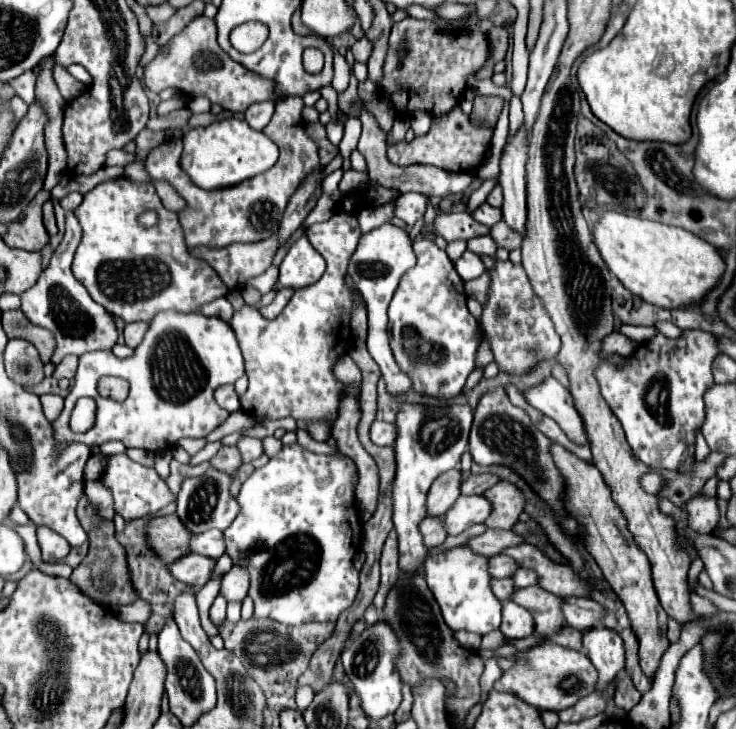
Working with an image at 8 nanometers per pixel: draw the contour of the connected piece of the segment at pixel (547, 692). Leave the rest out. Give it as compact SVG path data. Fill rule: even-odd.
M546 640L538 646L516 652L514 666L504 670L502 678L494 682L494 690L514 694L526 704L536 706L540 710L560 712L564 708L574 706L580 698L592 694L596 680L598 680L596 668L592 666L584 652L576 652Z

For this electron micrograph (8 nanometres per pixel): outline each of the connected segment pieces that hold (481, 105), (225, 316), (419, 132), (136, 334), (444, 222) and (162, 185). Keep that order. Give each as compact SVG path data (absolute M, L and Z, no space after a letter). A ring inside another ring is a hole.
M476 96L474 98L474 110L470 114L472 122L476 122L478 126L488 126L494 128L498 122L498 116L502 112L504 100L500 96Z
M216 298L216 300L208 302L208 304L204 304L198 312L204 314L204 316L218 316L218 318L222 318L224 322L228 322L228 320L232 318L234 308L230 306L230 302L228 302L226 298Z
M412 114L410 122L412 122L412 130L414 130L416 138L424 136L430 130L430 116L428 114L416 114L416 116Z
M130 322L130 324L126 324L126 328L124 328L126 346L136 348L144 340L146 332L148 332L148 322Z
M442 212L442 216L438 216L430 226L424 226L422 232L434 230L438 236L442 236L446 242L454 242L454 240L472 240L474 236L484 236L490 232L488 226L482 226L476 222L476 230L474 230L474 220L470 214L466 212Z
M156 182L154 186L156 186L156 192L158 192L158 196L160 196L164 208L178 212L178 210L182 210L182 208L186 206L184 200L174 192L174 188L172 188L170 184L166 184L166 182Z

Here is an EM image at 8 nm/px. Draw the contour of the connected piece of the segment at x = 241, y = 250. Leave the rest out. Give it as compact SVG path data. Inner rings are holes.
M272 236L256 244L232 244L220 250L198 248L194 254L206 260L230 290L238 290L248 278L262 274L272 264L276 242L278 240Z

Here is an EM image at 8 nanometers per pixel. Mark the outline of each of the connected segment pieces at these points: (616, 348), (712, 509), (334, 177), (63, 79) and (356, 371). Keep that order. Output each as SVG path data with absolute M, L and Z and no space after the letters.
M620 332L608 334L608 336L604 338L604 342L608 342L610 352L612 352L612 354L618 354L618 356L630 356L630 354L634 352L634 348L636 348L636 342L632 342L630 338L626 338L626 336L620 334Z
M694 496L692 500L686 502L686 512L688 512L688 526L696 532L710 534L716 524L718 524L718 506L716 498L704 498L704 496Z
M336 170L330 176L326 176L322 182L322 194L330 196L332 202L340 202L344 198L344 194L340 194L340 188L338 188L340 180L342 180L342 170Z
M54 66L54 80L56 80L58 90L60 90L60 94L62 94L62 98L66 102L70 102L72 98L80 96L84 92L84 88L86 88L82 82L74 80L64 66Z
M344 354L344 356L340 356L340 358L336 360L334 376L336 376L338 382L344 382L344 384L348 384L348 382L358 382L358 378L360 378L360 368L356 366L356 362L352 362L352 358L350 358L348 354Z

